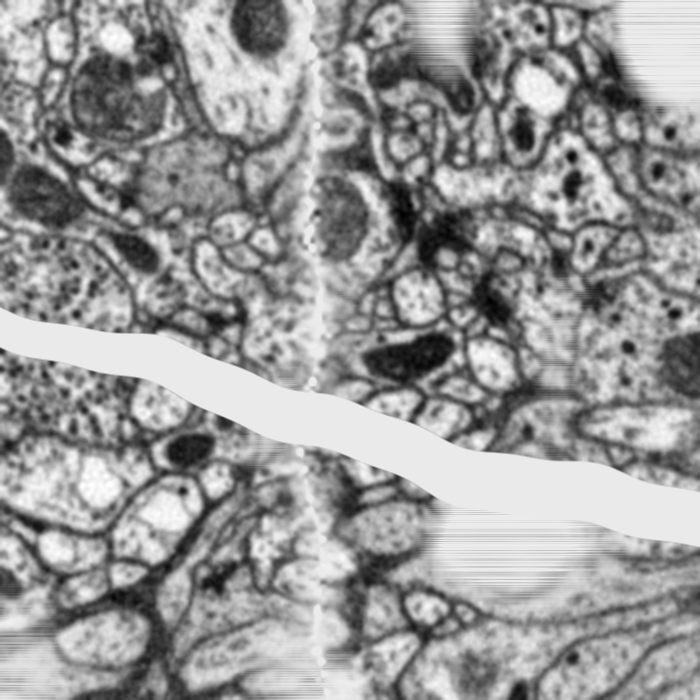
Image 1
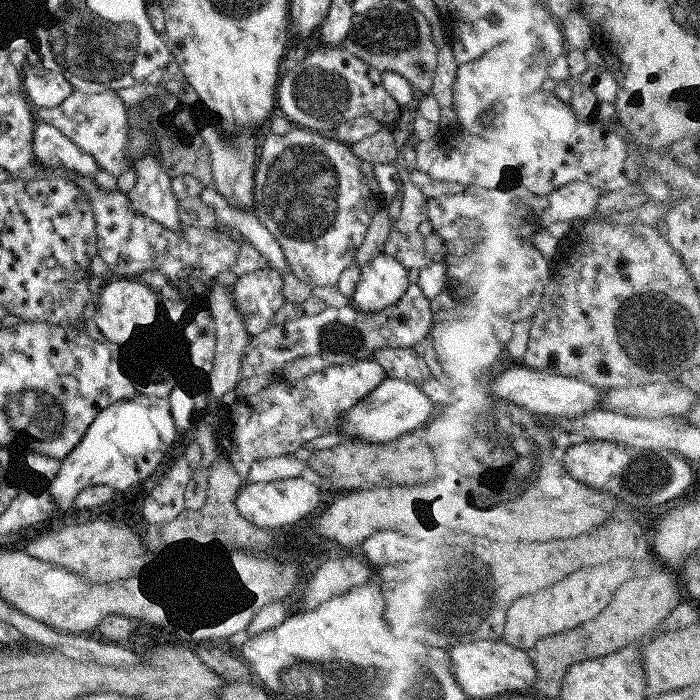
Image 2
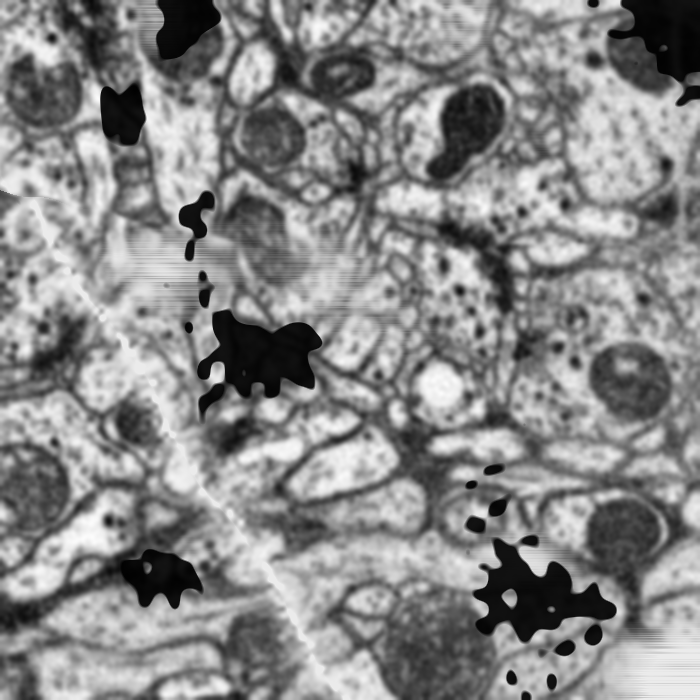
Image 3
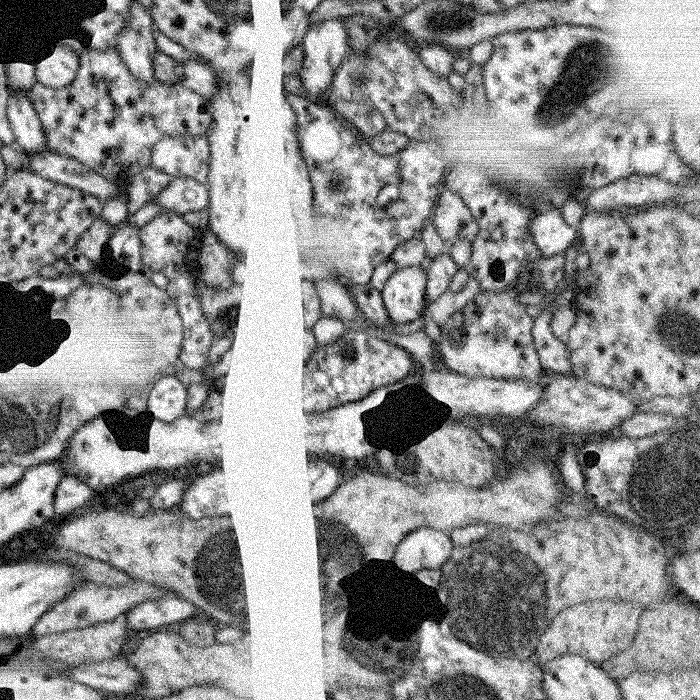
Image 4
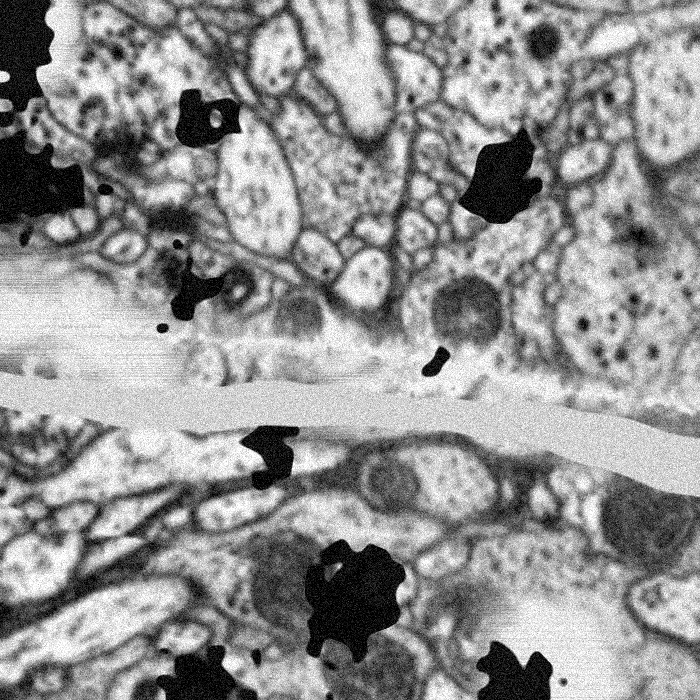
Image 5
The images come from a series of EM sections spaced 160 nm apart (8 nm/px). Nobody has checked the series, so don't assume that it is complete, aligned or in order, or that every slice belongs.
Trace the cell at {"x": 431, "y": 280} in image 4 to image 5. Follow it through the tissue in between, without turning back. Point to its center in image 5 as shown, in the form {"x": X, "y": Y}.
{"x": 415, "y": 231}

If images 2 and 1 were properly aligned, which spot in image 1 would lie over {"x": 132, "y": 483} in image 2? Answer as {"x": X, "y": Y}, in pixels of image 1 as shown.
{"x": 171, "y": 564}

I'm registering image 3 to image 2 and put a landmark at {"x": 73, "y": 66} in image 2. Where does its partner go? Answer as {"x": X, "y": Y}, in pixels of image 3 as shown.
{"x": 15, "y": 121}

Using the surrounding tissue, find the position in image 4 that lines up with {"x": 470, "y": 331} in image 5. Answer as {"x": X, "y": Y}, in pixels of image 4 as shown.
{"x": 503, "y": 355}

